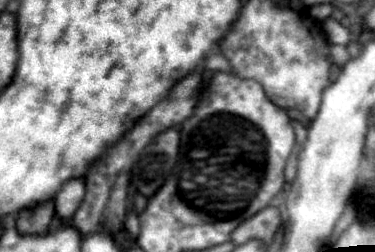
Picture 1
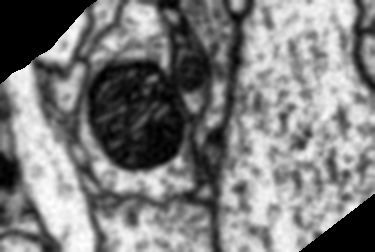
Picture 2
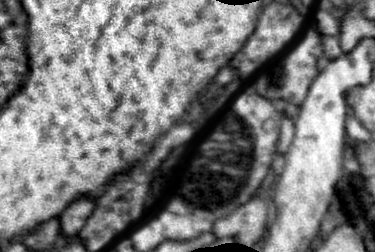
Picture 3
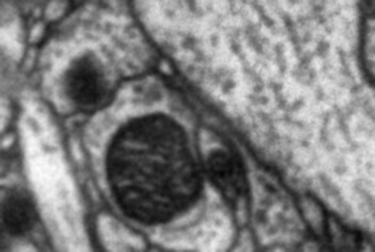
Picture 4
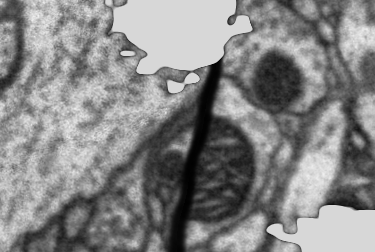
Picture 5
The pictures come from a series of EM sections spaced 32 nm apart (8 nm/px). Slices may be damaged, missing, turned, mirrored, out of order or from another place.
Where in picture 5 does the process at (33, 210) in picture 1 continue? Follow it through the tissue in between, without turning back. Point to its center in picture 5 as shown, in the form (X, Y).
(42, 247)

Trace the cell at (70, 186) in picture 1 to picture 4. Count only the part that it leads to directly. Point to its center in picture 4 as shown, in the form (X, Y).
(312, 213)

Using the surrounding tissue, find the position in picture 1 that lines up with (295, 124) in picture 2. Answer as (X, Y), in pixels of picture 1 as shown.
(101, 62)

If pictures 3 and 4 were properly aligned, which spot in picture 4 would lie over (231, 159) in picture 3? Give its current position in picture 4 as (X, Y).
(129, 170)

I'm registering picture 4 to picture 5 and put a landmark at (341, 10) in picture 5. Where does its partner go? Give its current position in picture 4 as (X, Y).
(22, 11)

